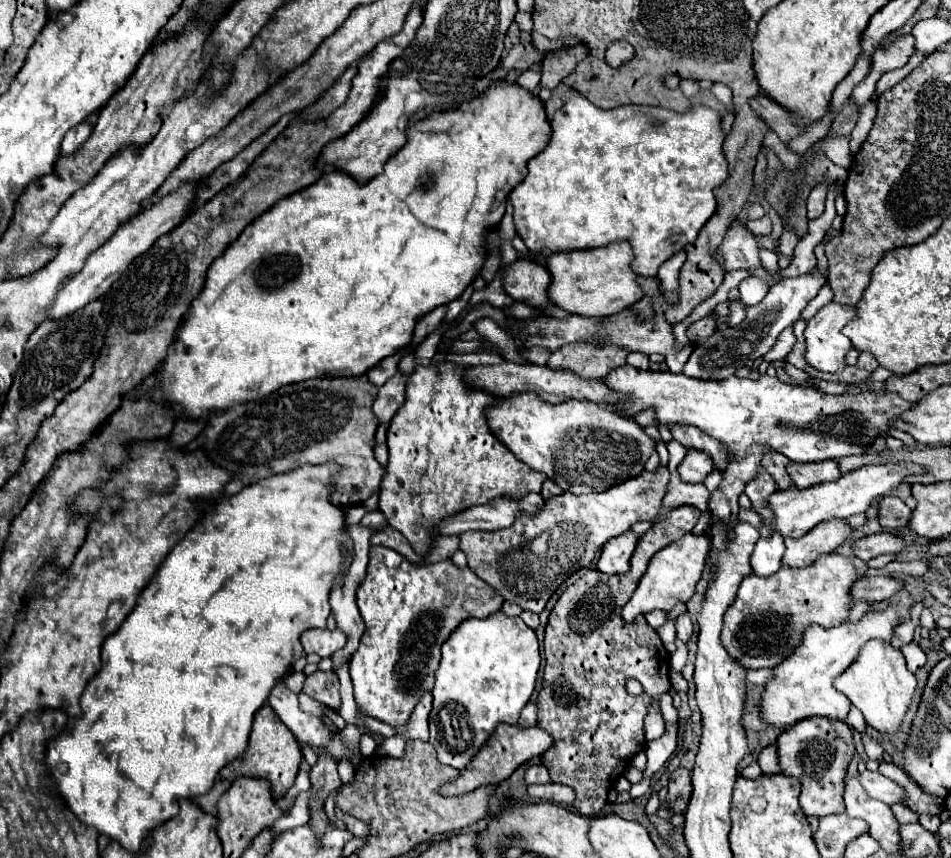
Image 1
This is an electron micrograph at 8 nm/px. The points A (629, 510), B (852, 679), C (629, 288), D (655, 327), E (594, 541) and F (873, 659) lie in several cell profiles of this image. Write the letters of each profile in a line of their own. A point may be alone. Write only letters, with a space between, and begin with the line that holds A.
A E
B F
C
D

